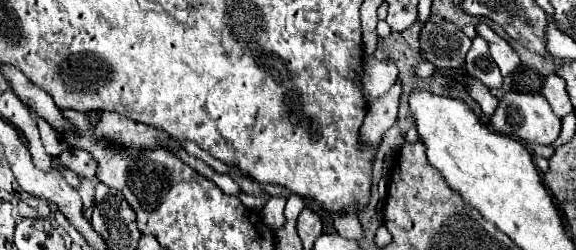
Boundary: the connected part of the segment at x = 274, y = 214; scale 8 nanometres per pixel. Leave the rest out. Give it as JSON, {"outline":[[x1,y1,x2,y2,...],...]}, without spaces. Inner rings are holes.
{"outline":[[281,196,281,198,269,198,269,202,261,210,261,216,263,216,265,226,269,230,273,230,273,232,277,232,279,228,285,226,285,214,283,214,285,202,287,202,285,196]]}

